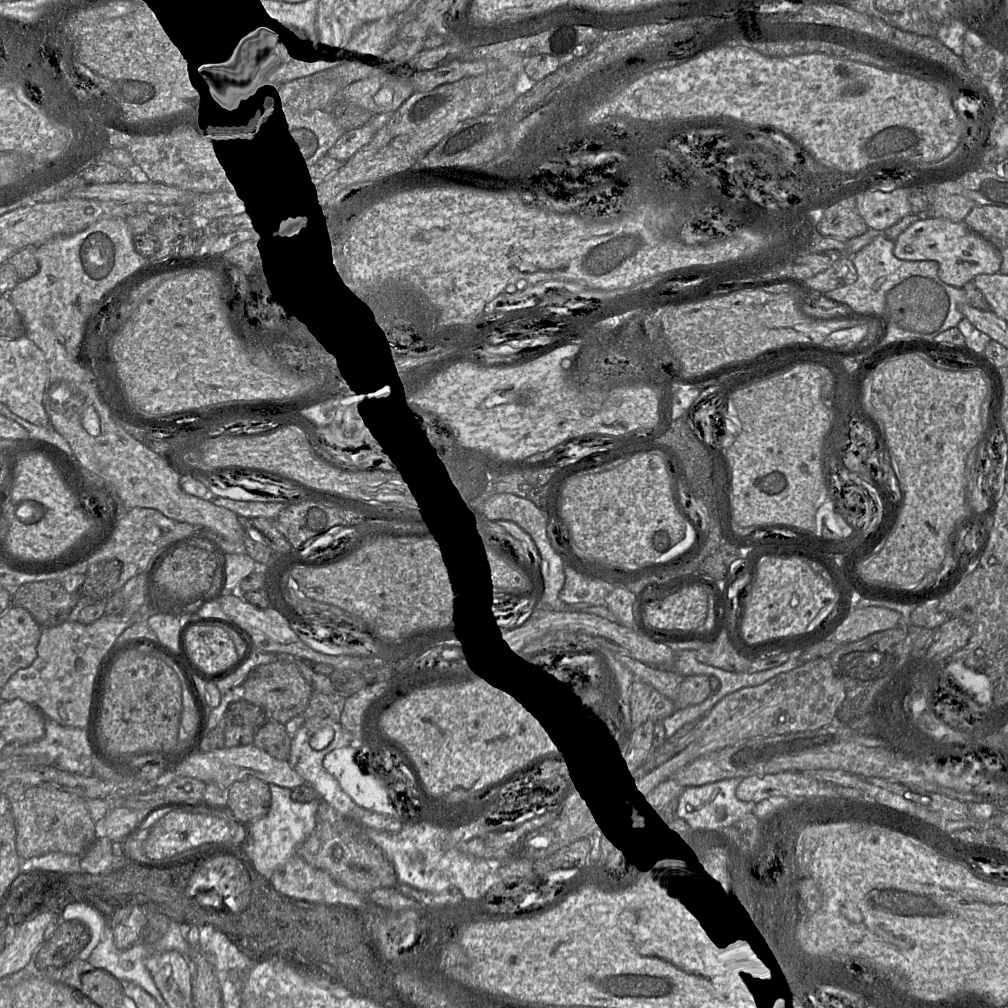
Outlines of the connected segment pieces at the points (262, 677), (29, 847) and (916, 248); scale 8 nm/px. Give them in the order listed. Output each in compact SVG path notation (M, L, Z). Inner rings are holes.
M278 658L276 662L257 666L249 672L245 681L244 699L264 708L269 720L285 724L305 711L312 693L312 688L298 667L286 658Z
M27 786L17 802L11 802L16 825L16 847L22 859L62 852L82 856L97 838L97 824L92 819L85 799L47 786Z
M945 218L914 222L895 240L893 254L905 261L937 262L939 278L955 288L963 288L977 275L998 273L1002 263L1001 253L992 243L973 232L964 222L952 222Z

